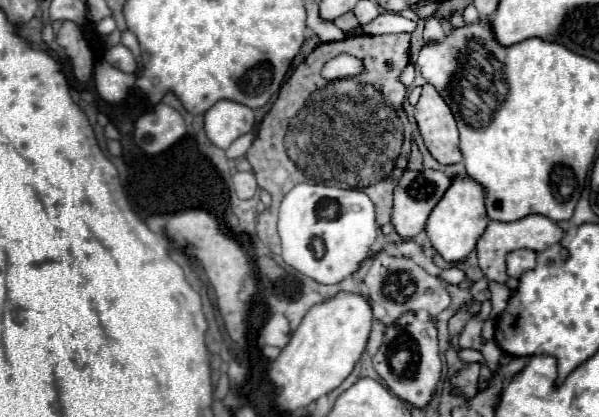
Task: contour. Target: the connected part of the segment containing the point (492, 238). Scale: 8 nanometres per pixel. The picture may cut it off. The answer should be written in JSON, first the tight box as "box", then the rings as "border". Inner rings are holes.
{"box":[477,215,565,283],"border":[[[527,215],[519,221],[511,223],[499,223],[499,221],[489,221],[485,233],[481,235],[477,243],[477,257],[479,257],[479,267],[485,273],[489,281],[499,281],[505,283],[507,273],[505,273],[505,255],[515,249],[531,249],[531,251],[543,251],[563,239],[565,231],[549,217],[545,215]]]}

